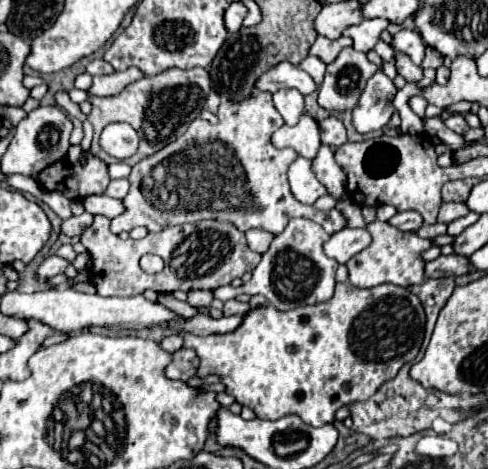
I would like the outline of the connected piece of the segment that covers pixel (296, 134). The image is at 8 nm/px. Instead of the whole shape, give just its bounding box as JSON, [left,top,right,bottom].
[273,115,321,159]

